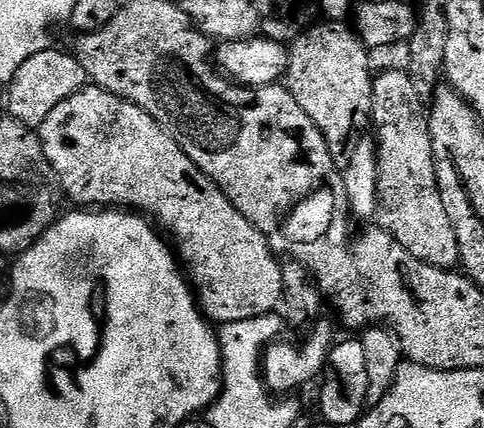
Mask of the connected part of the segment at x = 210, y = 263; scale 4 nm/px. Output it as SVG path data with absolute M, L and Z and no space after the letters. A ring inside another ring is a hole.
M86 86L81 91L76 92L71 98L59 102L59 106L55 106L55 110L51 110L51 114L41 124L39 135L45 156L49 160L49 165L57 171L57 179L61 181L62 193L68 199L70 196L77 203L74 205L116 206L121 210L132 210L134 213L148 218L158 229L168 233L171 240L171 235L173 235L174 241L172 240L172 243L175 245L176 255L179 257L180 263L191 281L191 287L199 301L199 307L214 325L220 326L227 322L243 322L244 319L259 318L260 315L278 311L281 295L283 294L283 274L281 273L281 264L273 251L273 247L270 246L265 235L255 225L247 222L247 218L243 218L243 214L239 214L239 210L235 210L233 203L221 193L221 187L214 180L209 180L207 174L203 174L199 170L199 166L195 166L195 162L191 162L191 158L187 158L187 154L178 146L175 138L171 138L171 134L167 134L163 130L163 126L159 126L159 122L155 122L155 118L151 118L151 114L147 114L137 104L120 100L118 96L111 94L107 90L96 86Z

